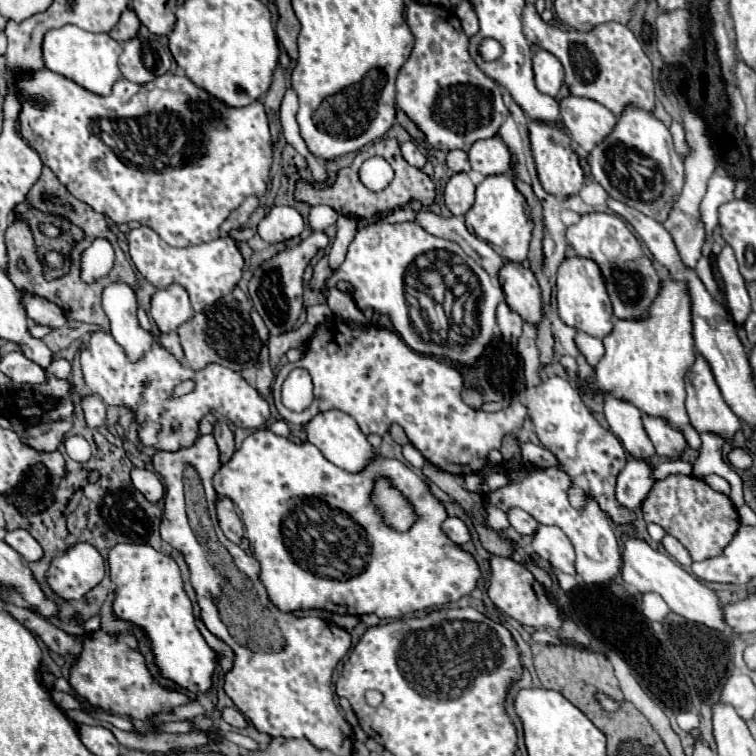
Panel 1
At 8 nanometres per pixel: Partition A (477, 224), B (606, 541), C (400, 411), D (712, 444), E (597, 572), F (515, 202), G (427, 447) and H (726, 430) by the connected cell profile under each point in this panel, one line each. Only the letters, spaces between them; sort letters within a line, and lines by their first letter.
A F
B E
C G
D
H

